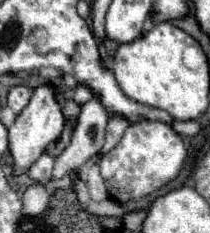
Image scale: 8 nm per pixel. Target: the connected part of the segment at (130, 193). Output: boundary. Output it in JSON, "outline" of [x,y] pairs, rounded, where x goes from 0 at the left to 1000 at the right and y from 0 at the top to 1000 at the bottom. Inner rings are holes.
{"outline":[[[657,519],[629,528],[571,614],[486,674],[476,742],[514,794],[533,854],[590,871],[619,854],[676,854],[733,828],[771,794],[810,785],[867,725],[886,682],[886,631],[867,588],[771,519]]]}

